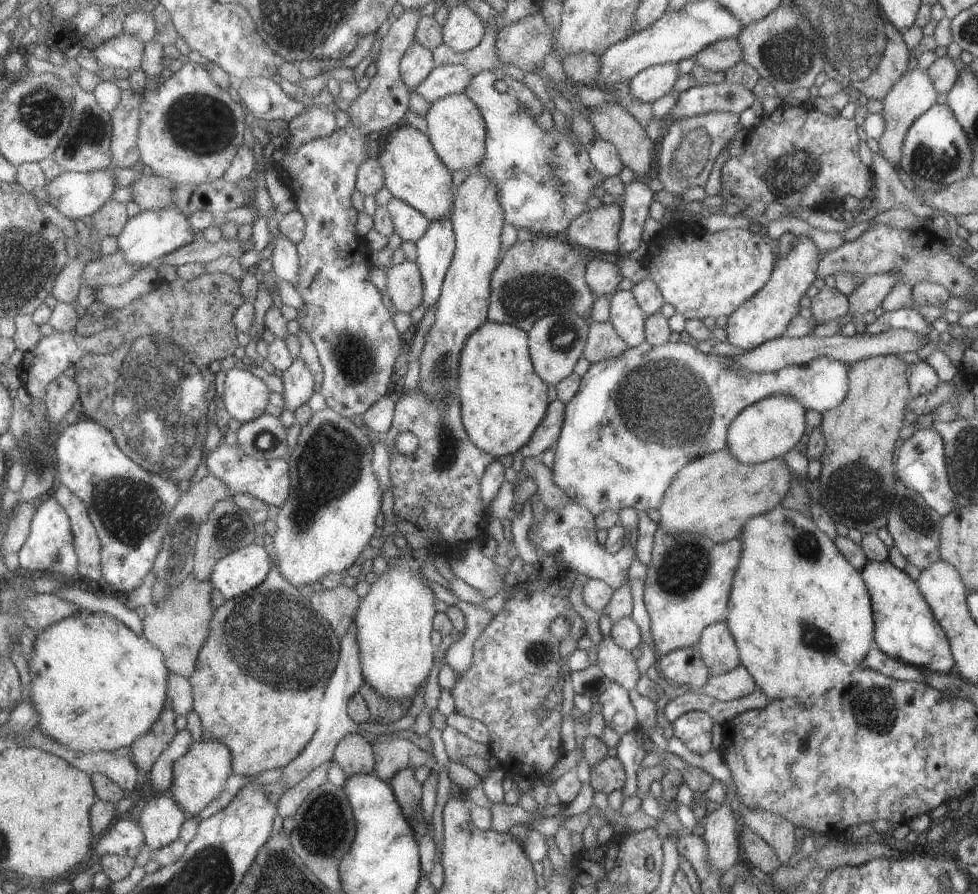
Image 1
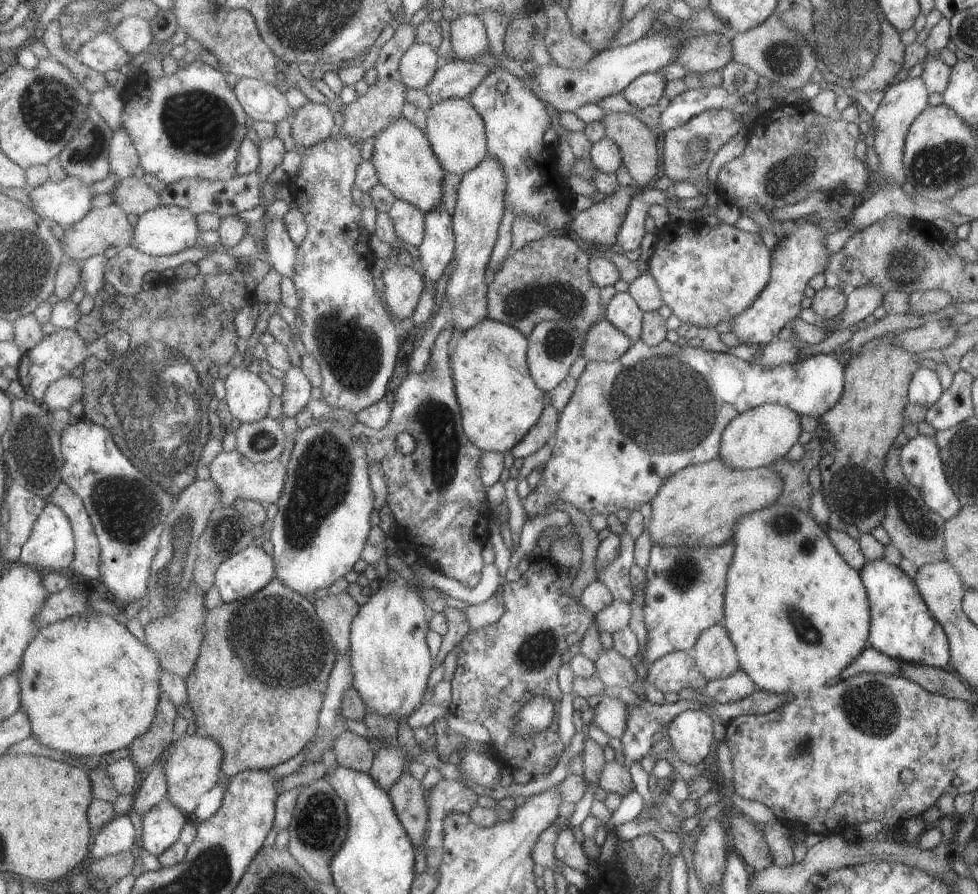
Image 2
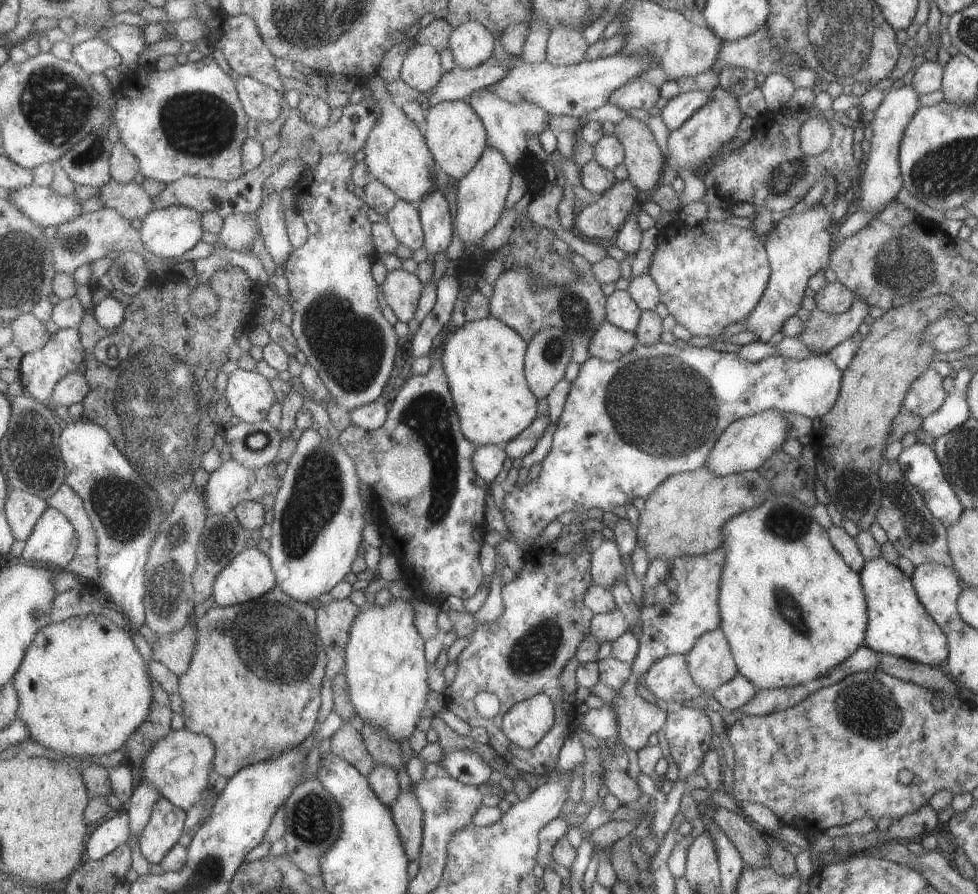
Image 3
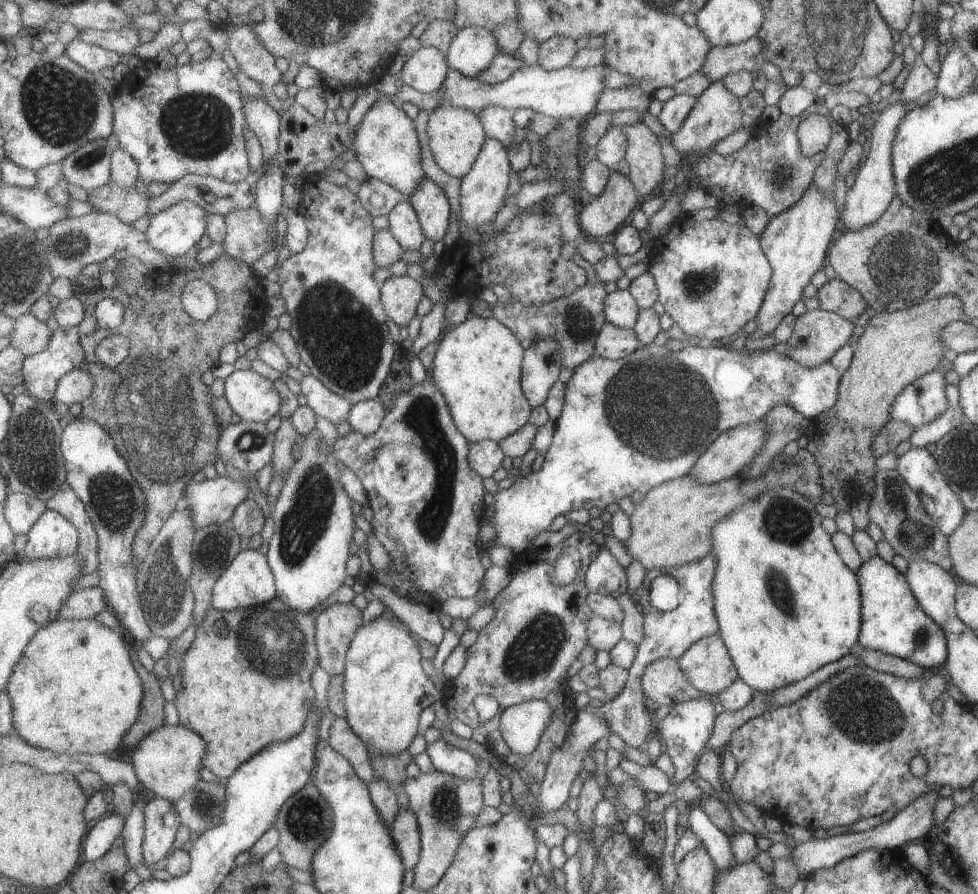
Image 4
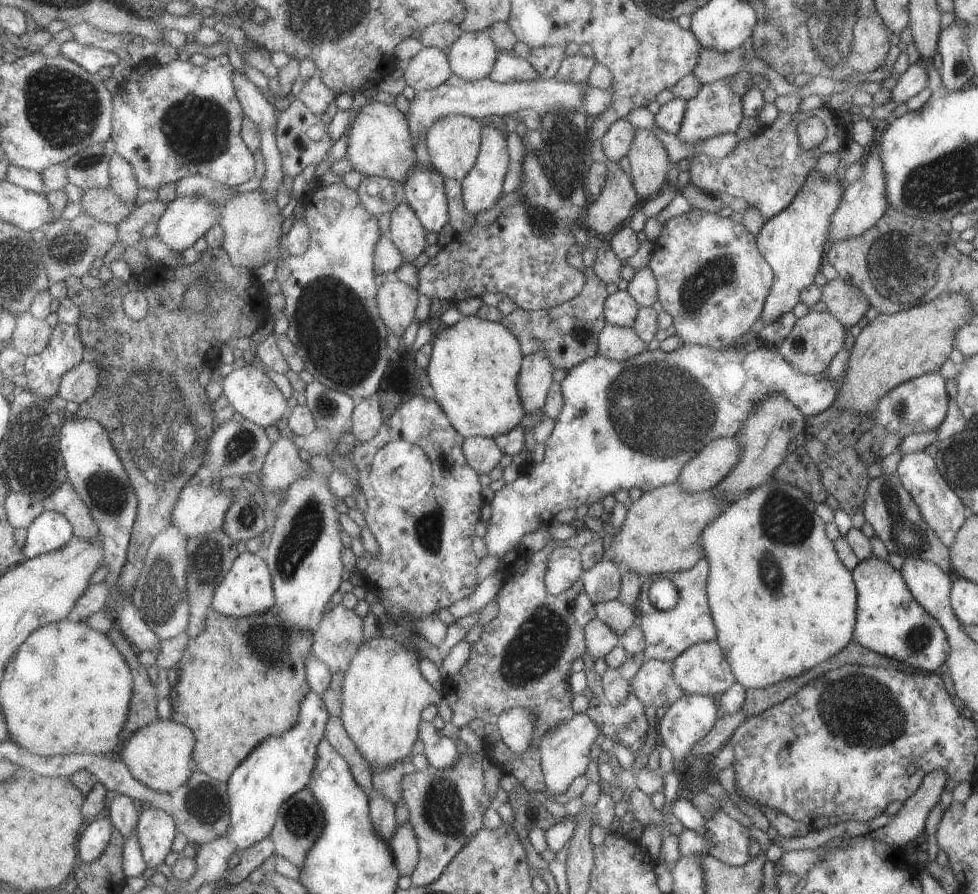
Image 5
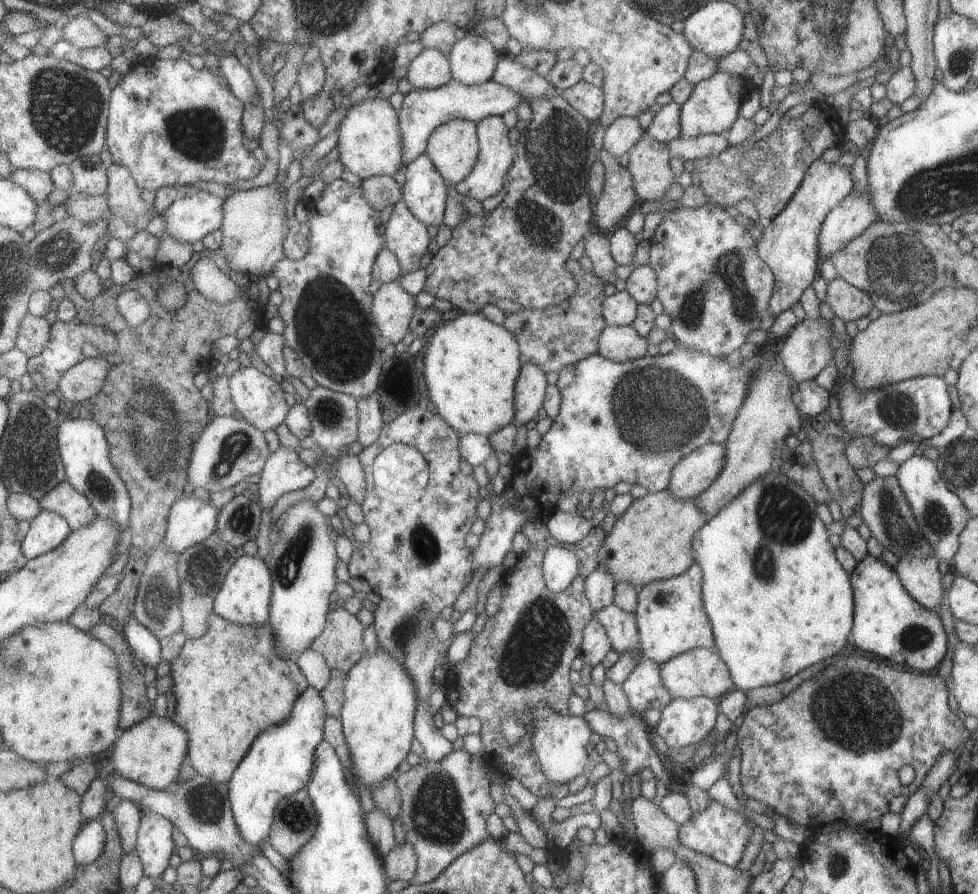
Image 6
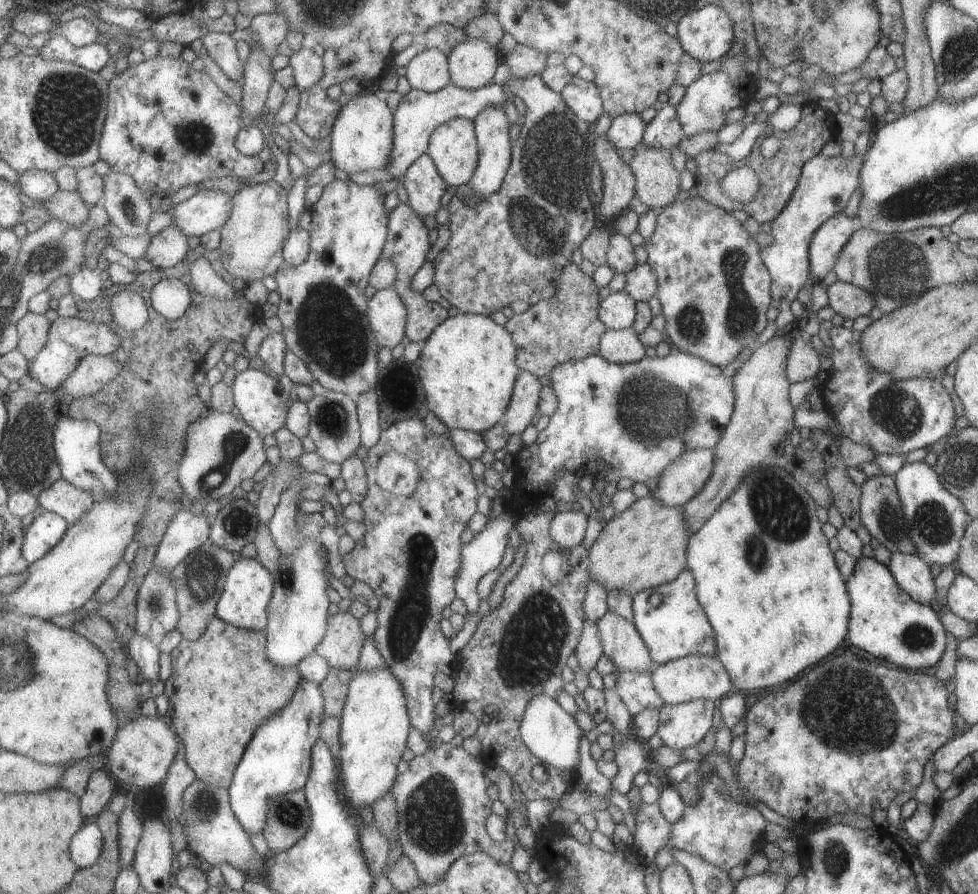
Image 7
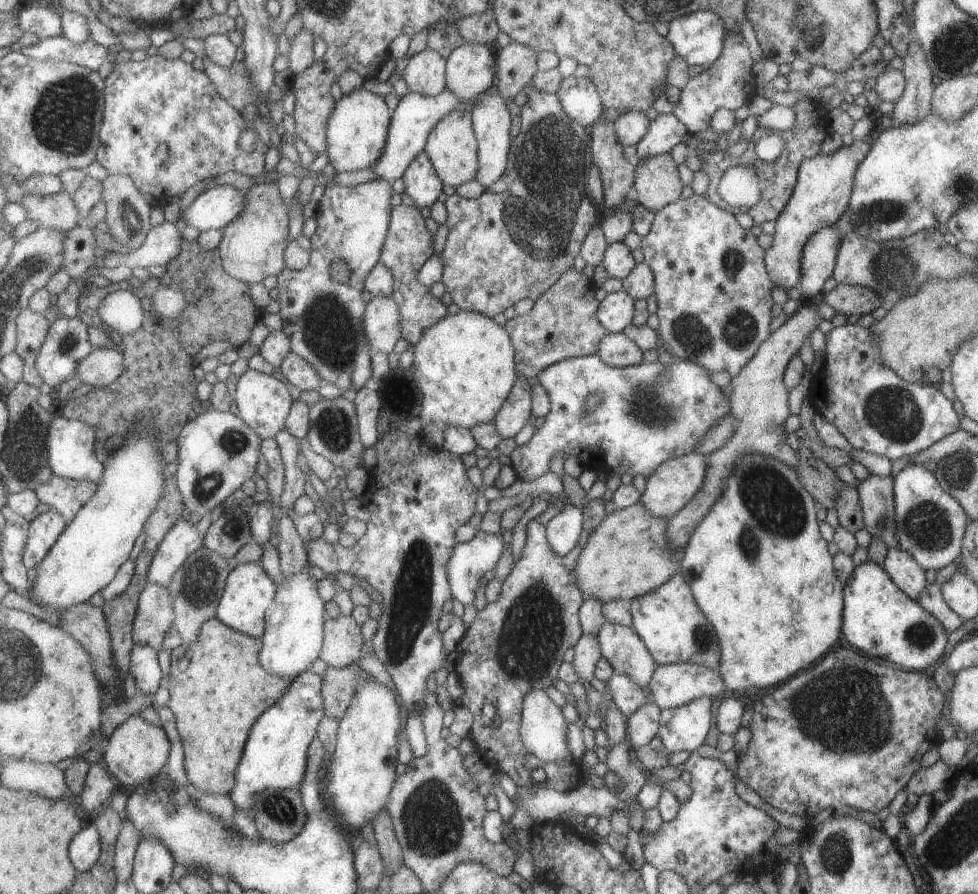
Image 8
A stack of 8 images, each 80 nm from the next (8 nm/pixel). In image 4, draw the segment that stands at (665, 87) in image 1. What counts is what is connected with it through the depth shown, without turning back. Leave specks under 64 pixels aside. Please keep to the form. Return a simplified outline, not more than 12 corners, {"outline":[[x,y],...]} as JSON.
{"outline":[[606,89],[593,113],[645,111],[652,97],[639,89]]}

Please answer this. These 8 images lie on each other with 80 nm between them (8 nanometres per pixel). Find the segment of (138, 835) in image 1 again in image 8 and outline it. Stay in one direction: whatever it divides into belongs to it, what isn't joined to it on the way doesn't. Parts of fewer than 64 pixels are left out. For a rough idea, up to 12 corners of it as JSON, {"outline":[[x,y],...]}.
{"outline":[[90,821],[70,845],[78,872],[102,856],[102,835]]}

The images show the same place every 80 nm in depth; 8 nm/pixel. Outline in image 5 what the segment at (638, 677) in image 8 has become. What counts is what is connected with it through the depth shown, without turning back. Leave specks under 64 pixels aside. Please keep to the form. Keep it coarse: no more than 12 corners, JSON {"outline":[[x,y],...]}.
{"outline":[[616,598],[595,603],[596,618],[619,637],[639,624],[636,612]]}

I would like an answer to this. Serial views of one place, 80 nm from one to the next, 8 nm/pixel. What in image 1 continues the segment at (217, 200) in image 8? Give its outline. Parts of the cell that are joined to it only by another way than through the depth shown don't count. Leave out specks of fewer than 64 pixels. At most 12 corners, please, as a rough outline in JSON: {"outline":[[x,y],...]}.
{"outline":[[177,206],[141,210],[116,252],[144,267],[195,242]]}

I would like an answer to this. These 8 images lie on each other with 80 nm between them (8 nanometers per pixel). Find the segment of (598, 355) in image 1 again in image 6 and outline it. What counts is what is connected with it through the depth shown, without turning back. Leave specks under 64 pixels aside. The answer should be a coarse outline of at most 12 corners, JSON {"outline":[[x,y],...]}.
{"outline":[[607,325],[598,354],[625,362],[646,356],[631,325]]}

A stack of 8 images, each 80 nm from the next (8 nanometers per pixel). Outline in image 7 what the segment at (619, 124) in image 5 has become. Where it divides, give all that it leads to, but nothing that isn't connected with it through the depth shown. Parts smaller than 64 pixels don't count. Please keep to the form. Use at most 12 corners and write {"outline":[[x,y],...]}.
{"outline":[[637,114],[613,117],[605,138],[618,150],[636,149],[646,124]]}

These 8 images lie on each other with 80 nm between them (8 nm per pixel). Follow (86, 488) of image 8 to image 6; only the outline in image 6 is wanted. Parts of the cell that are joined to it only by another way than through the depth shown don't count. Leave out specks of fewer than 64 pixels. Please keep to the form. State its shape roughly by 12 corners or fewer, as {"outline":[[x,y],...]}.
{"outline":[[64,481],[39,501],[74,530],[95,522],[85,494]]}

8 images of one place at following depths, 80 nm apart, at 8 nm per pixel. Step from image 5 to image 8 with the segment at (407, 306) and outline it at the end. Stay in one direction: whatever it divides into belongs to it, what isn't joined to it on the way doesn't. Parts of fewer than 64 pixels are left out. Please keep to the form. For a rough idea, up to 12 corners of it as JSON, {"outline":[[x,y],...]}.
{"outline":[[377,296],[366,311],[372,350],[391,354],[403,337],[393,296]]}

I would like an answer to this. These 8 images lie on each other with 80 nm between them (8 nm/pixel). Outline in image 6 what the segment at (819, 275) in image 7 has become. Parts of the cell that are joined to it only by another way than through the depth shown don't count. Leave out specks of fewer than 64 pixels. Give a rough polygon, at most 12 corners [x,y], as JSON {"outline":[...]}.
{"outline":[[854,188],[823,220],[817,261],[873,222],[869,188]]}

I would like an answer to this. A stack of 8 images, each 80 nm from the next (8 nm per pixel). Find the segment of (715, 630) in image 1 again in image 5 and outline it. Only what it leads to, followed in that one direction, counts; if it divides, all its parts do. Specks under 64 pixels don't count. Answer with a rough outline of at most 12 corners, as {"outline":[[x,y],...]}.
{"outline":[[715,641],[670,663],[684,694],[716,699],[735,683]]}

